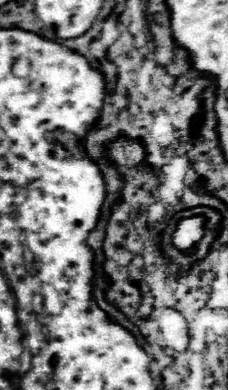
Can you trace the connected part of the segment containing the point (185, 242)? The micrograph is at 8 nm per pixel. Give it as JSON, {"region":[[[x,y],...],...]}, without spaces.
{"region":[[[184,218],[178,222],[176,232],[172,234],[172,242],[178,250],[192,250],[192,246],[202,238],[204,234],[204,218]]]}

